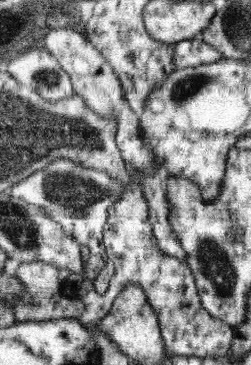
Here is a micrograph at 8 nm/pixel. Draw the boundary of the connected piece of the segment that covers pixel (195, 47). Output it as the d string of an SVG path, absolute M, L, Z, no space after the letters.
M198 37L172 45L172 63L177 68L197 67L219 58L222 53Z

